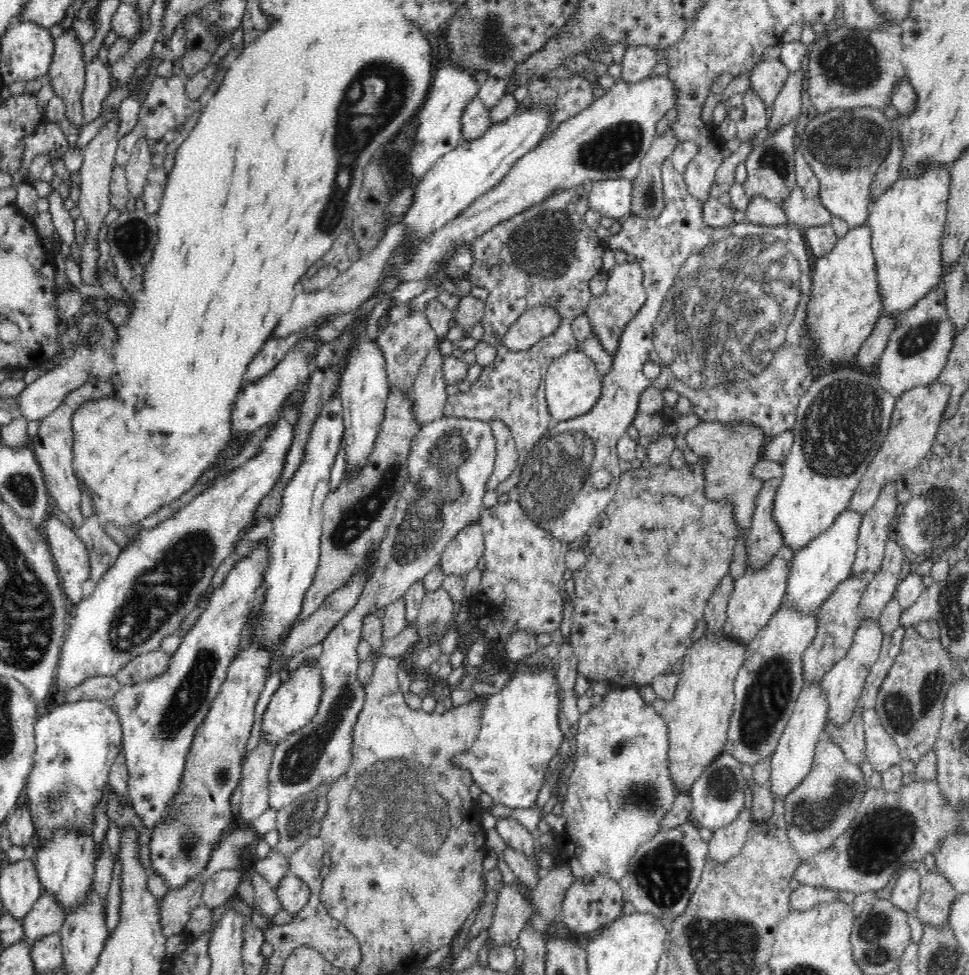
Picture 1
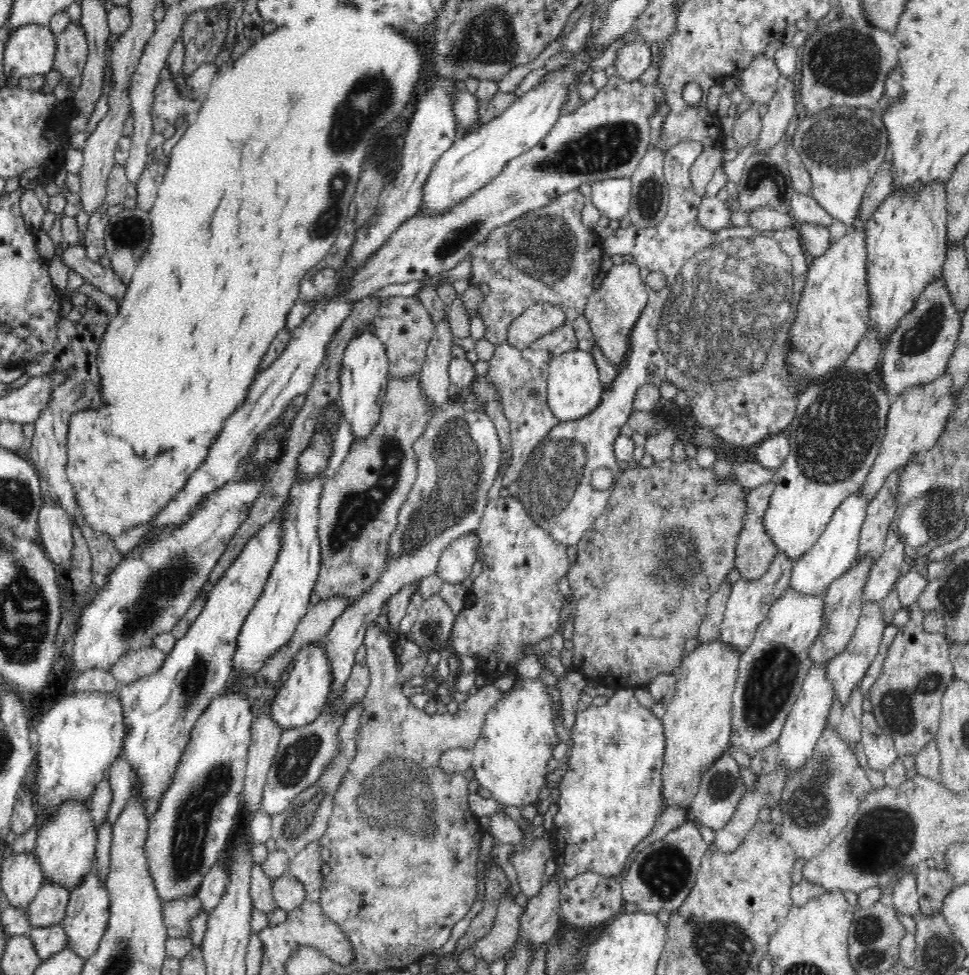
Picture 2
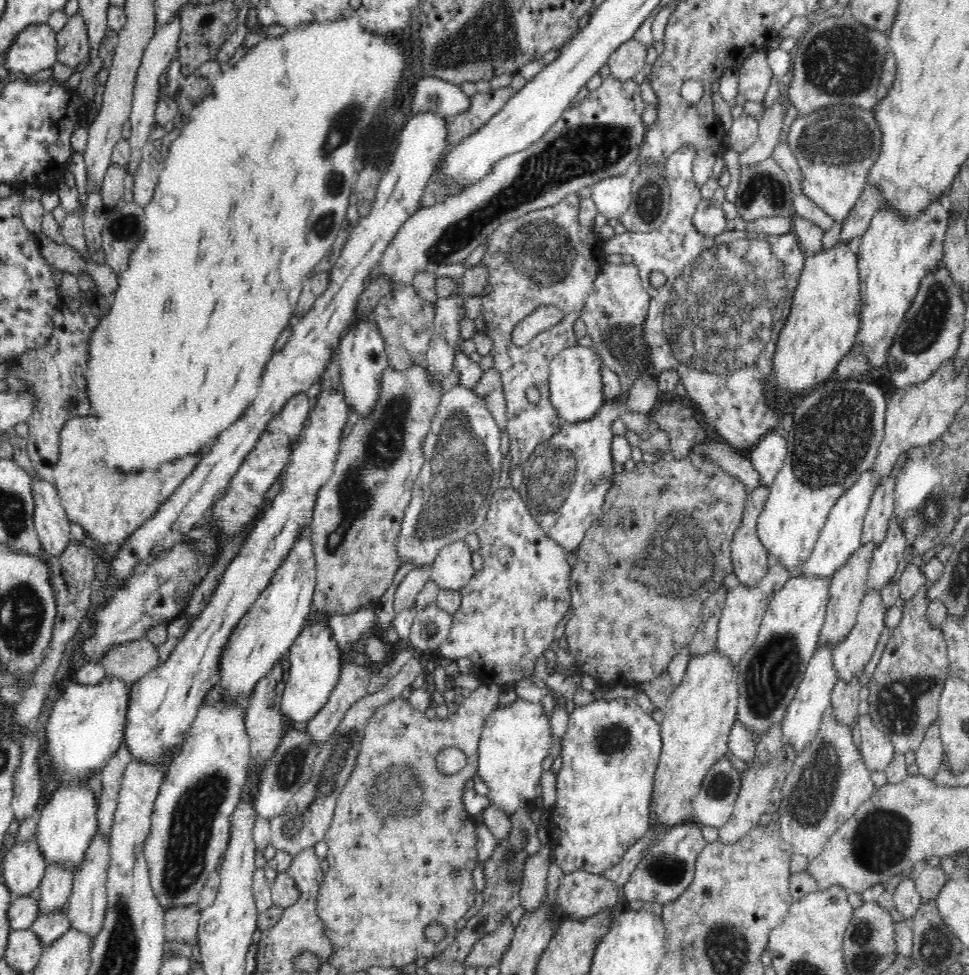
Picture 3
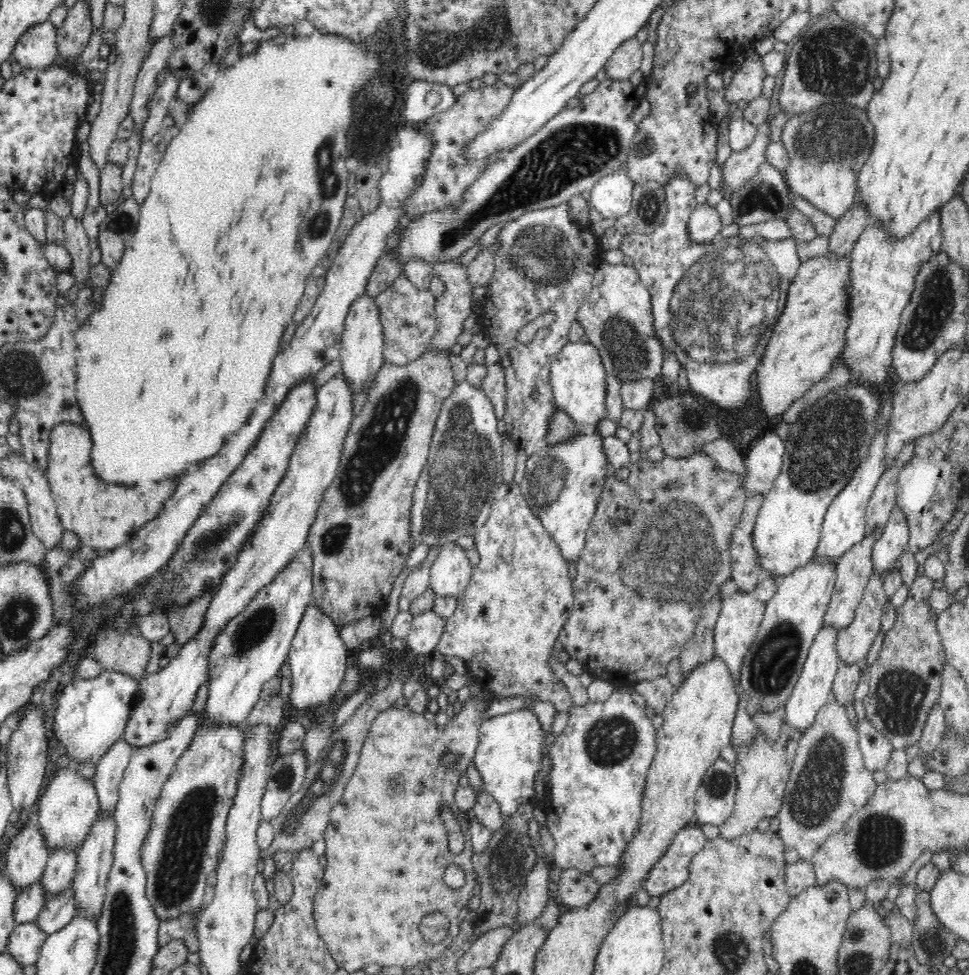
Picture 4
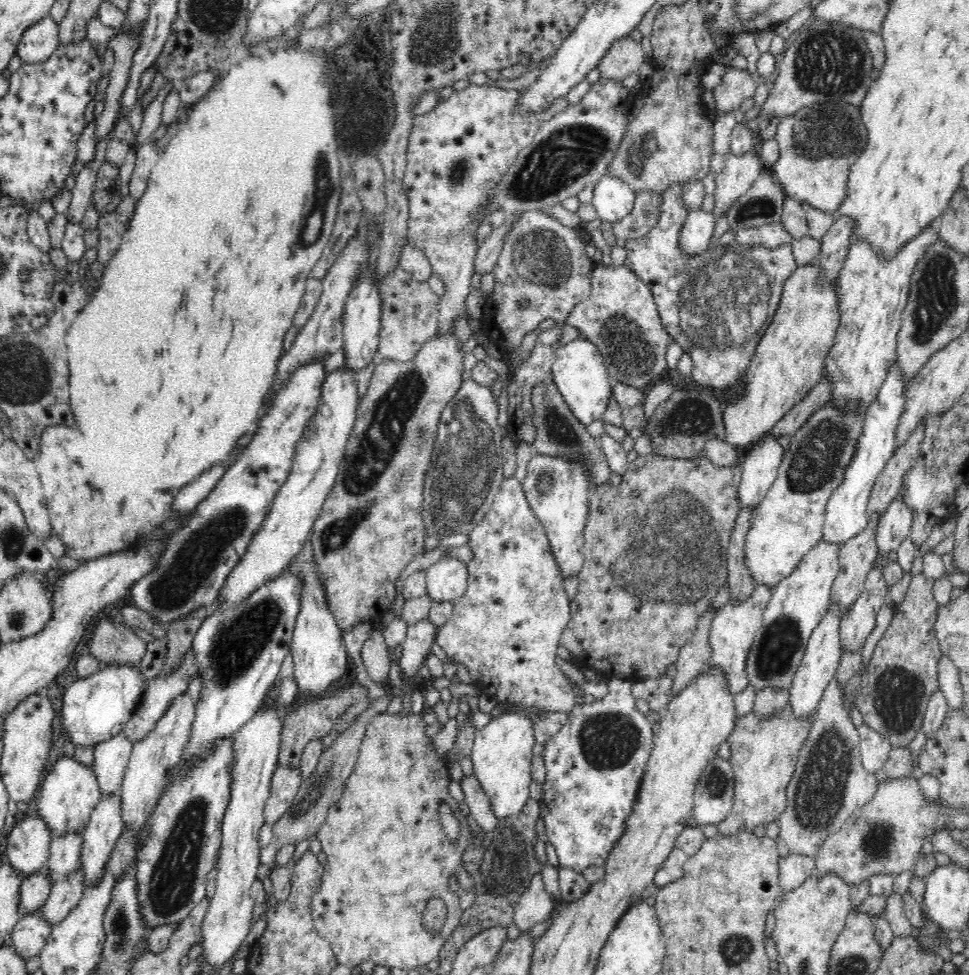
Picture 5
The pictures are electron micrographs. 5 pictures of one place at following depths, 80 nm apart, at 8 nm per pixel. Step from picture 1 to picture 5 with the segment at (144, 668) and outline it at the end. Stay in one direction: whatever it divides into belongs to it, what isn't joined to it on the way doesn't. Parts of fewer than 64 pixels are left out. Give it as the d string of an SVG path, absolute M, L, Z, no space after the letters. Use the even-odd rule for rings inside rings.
M104 620L94 629L87 651L102 665L139 666L146 654L146 645L133 628Z

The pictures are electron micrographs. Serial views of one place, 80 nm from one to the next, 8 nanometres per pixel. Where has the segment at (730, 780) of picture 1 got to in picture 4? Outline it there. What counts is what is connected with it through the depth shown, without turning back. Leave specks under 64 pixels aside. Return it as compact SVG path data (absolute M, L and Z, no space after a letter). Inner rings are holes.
M721 757L703 777L695 798L696 825L722 825L733 813L737 781L735 768Z

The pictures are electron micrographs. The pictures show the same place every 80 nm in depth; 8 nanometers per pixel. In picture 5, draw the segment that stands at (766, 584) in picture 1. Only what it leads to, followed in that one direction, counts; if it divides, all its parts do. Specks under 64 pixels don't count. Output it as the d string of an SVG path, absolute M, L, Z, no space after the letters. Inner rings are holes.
M757 584L752 594L741 601L728 601L716 611L712 620L712 628L709 632L711 654L708 658L706 668L720 667L724 671L728 691L740 694L749 682L746 678L746 661L749 650L752 648L757 630L762 626L763 614L772 596L772 588L766 585Z

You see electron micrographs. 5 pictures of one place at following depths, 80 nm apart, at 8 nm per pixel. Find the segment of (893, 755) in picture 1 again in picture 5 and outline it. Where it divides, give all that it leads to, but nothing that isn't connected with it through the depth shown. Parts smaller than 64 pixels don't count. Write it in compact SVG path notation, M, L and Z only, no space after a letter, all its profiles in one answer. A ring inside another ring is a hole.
M866 723L857 726L860 737L862 766L867 772L883 769L891 751L891 742Z

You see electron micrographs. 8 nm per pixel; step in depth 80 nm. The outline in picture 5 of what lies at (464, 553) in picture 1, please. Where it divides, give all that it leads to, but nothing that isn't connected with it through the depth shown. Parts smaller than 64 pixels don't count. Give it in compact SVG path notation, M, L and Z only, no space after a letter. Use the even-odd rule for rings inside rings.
M445 556L425 572L427 594L433 601L454 601L464 594L469 578L465 562Z

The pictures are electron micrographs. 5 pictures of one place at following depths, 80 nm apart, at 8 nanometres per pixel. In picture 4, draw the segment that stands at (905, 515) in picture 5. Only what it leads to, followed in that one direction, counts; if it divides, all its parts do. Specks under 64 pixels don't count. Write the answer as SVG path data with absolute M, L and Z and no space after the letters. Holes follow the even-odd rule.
M895 505L884 530L873 546L872 562L874 574L884 577L894 570L894 562L902 556L907 548L909 525L905 514Z

